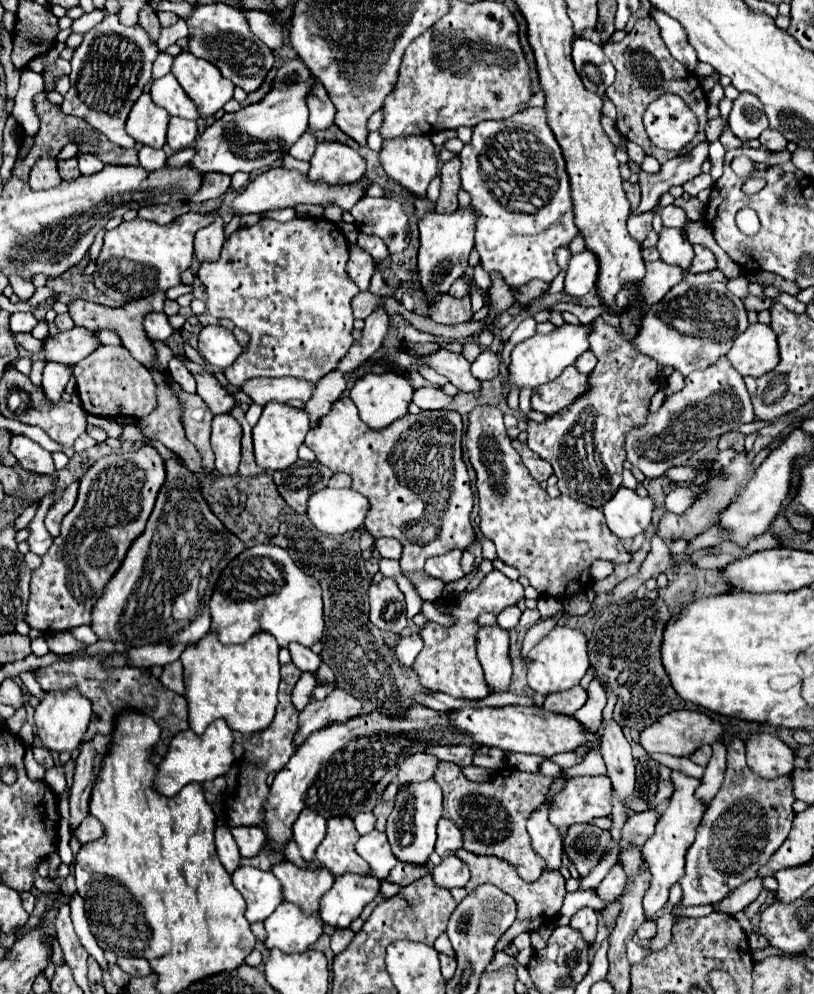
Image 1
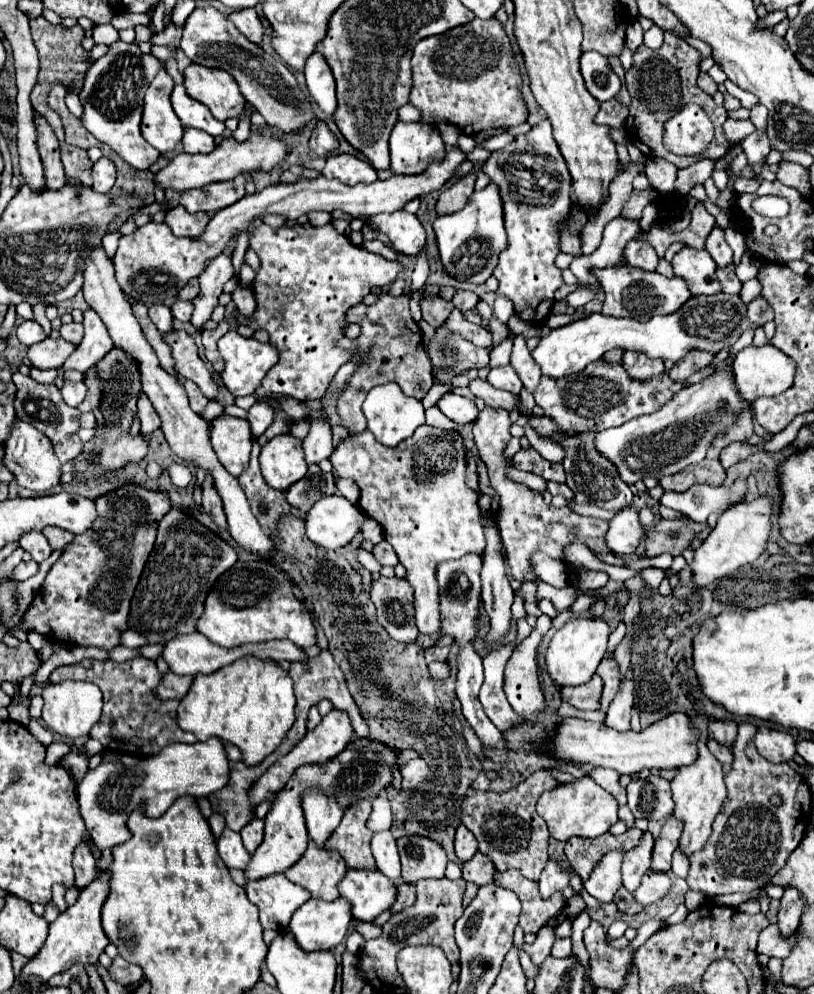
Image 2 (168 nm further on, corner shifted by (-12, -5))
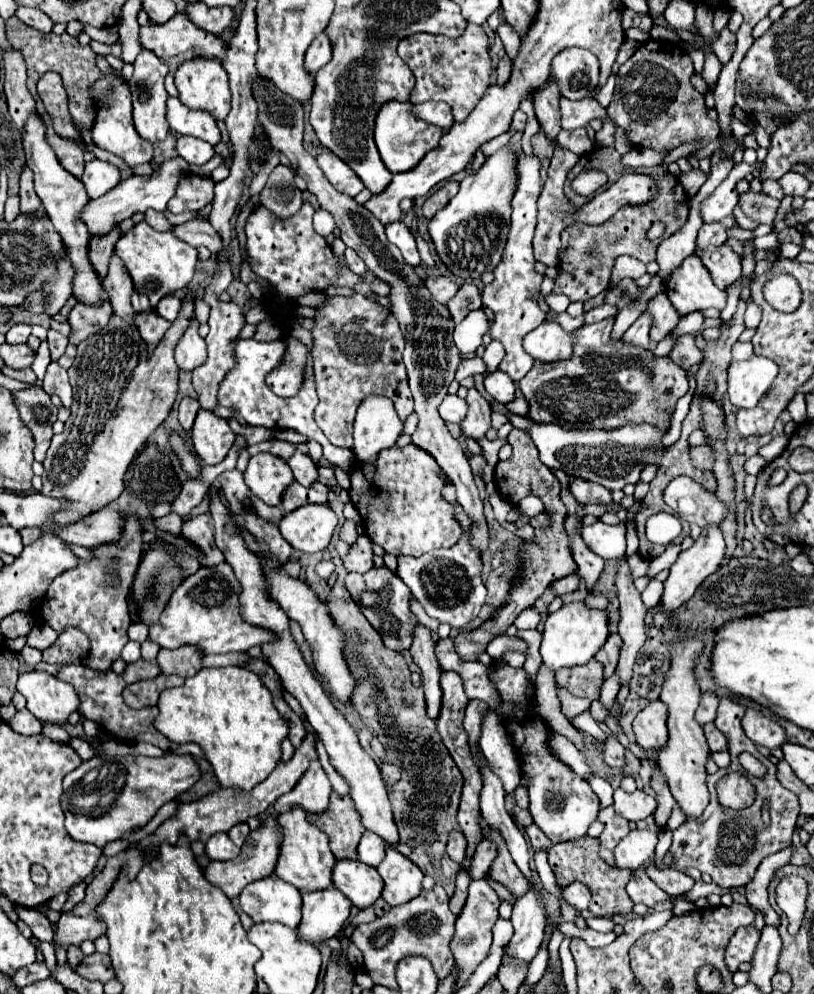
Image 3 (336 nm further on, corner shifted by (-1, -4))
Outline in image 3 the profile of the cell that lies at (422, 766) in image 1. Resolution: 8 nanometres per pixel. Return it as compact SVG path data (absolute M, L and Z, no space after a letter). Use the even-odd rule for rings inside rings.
M381 764L381 776L387 784L395 784L401 778L401 768L395 764Z

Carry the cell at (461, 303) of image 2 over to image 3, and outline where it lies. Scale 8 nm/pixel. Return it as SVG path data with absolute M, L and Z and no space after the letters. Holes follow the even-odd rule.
M437 274L427 276L425 286L427 286L429 292L433 294L433 298L435 298L437 302L441 302L441 304L447 304L447 302L457 294L457 288L459 288L457 282L449 280L449 278L445 278L445 276L437 276Z

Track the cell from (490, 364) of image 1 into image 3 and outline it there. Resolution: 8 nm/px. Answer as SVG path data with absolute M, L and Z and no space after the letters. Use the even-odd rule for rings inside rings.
M495 370L495 372L487 374L485 390L487 390L487 394L491 398L495 398L501 404L507 404L507 402L511 402L515 398L515 384L513 384L513 380L501 370Z

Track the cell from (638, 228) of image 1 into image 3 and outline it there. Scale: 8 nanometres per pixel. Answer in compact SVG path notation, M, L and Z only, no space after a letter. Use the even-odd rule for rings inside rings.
M617 256L615 266L613 266L613 274L611 274L611 282L617 282L621 278L641 278L645 274L645 264L635 260L633 256Z

